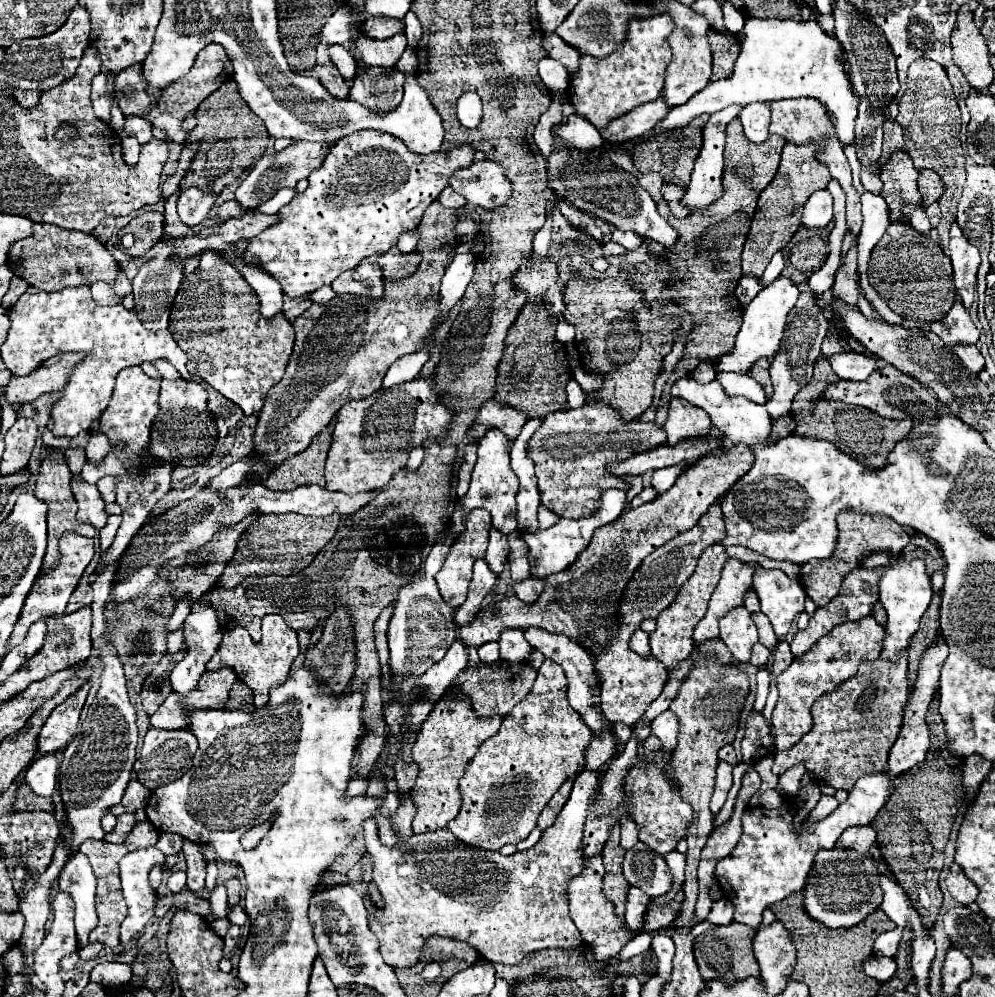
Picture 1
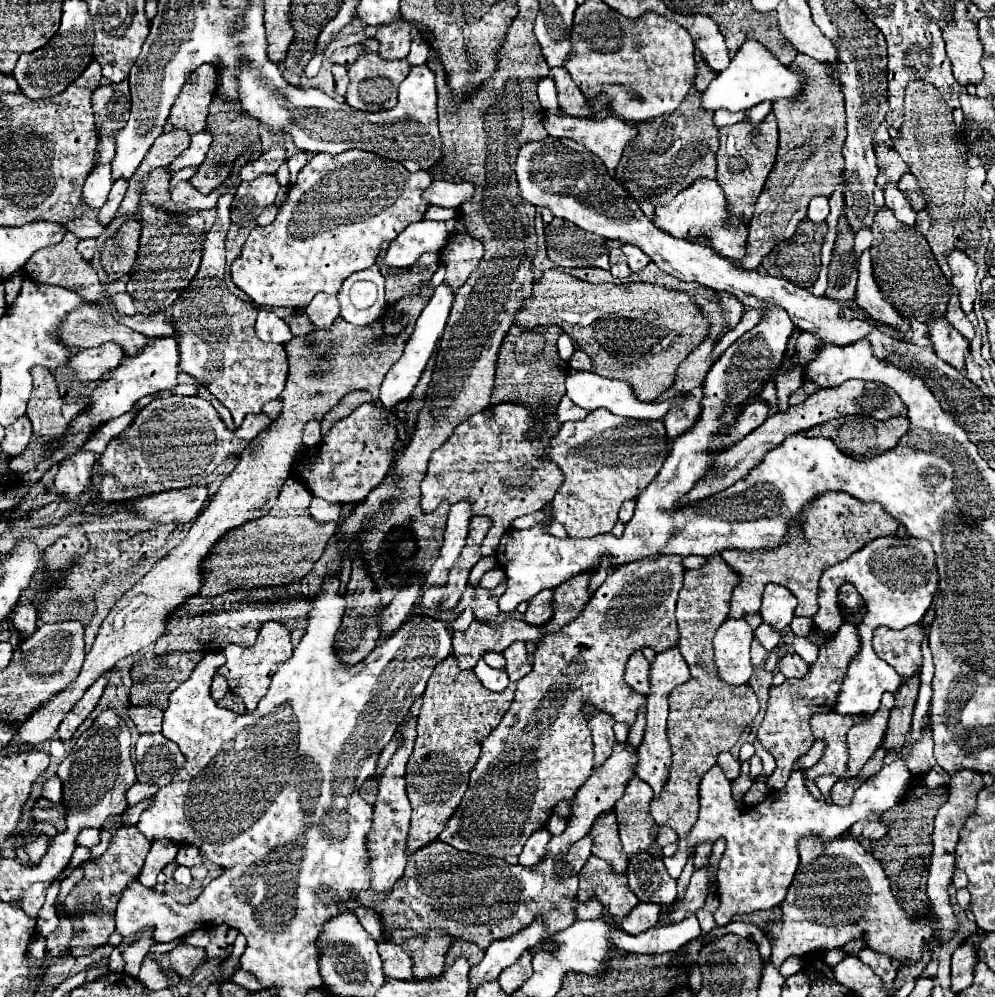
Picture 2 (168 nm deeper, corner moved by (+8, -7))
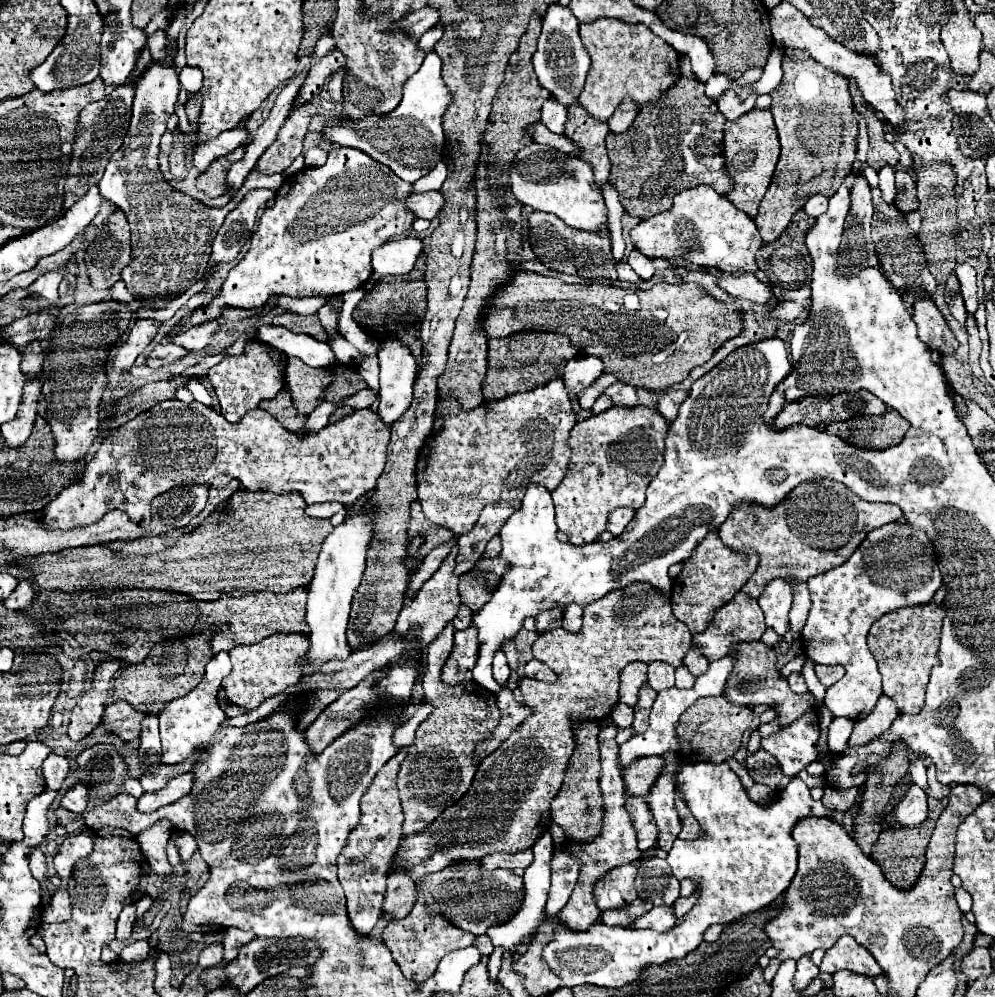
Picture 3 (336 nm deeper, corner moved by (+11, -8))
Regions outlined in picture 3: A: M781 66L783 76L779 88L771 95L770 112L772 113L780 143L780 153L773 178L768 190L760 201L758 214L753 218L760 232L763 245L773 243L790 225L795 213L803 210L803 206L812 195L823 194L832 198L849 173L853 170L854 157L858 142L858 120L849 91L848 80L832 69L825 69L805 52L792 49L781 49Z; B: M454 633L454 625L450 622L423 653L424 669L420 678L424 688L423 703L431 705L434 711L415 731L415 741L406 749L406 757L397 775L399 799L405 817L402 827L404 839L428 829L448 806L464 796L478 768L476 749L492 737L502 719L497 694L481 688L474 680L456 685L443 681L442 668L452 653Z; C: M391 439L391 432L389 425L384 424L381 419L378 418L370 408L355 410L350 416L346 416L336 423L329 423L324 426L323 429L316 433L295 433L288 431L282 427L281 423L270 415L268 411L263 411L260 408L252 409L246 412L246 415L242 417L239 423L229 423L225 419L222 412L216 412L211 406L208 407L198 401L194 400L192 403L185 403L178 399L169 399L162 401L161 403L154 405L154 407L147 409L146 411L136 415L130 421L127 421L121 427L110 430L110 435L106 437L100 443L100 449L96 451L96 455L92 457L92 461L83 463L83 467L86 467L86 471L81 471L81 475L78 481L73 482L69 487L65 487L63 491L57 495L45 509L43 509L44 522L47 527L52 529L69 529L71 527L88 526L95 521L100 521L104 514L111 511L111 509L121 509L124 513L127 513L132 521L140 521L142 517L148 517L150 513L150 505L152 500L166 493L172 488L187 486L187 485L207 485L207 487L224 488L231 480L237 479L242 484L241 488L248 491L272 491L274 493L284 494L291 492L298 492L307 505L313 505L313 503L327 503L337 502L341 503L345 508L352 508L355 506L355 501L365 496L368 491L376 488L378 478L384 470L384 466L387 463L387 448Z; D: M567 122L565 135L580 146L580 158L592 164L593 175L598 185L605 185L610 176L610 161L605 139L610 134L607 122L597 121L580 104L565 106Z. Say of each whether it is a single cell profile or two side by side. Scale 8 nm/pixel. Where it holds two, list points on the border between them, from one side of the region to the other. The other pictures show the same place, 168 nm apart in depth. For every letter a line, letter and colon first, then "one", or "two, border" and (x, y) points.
A: one
B: one
C: one
D: one

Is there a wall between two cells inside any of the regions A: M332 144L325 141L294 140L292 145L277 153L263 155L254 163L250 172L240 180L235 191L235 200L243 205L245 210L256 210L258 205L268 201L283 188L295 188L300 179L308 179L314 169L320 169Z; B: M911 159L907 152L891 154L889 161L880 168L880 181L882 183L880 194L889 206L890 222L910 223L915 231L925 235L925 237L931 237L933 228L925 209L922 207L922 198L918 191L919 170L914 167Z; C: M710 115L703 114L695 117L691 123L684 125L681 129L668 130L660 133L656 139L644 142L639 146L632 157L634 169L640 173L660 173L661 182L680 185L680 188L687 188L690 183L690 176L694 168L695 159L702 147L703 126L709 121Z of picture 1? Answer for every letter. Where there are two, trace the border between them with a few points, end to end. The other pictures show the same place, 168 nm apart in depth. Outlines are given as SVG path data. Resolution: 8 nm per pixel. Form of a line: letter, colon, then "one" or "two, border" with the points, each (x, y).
A: one
B: two, border (921, 206), (906, 204), (901, 209), (909, 222)
C: one

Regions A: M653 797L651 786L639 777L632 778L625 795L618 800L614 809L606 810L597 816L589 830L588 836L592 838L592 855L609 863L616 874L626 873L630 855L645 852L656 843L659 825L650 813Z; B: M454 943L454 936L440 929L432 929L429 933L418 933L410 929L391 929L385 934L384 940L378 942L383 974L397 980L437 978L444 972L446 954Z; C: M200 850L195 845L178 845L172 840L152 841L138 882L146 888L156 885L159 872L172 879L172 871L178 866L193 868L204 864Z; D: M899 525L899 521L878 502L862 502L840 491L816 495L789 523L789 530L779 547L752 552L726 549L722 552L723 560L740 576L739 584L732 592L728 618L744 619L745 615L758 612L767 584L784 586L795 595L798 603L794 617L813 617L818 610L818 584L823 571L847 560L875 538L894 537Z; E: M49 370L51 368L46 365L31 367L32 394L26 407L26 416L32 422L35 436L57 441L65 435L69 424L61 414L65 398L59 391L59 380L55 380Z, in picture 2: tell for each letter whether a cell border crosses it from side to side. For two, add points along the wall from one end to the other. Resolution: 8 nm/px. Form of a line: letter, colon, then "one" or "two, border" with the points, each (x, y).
A: two, border (614, 809), (621, 849), (629, 855)
B: two, border (384, 938), (398, 944), (411, 958), (413, 978)
C: two, border (180, 845), (174, 858), (162, 870)
D: one
E: one

